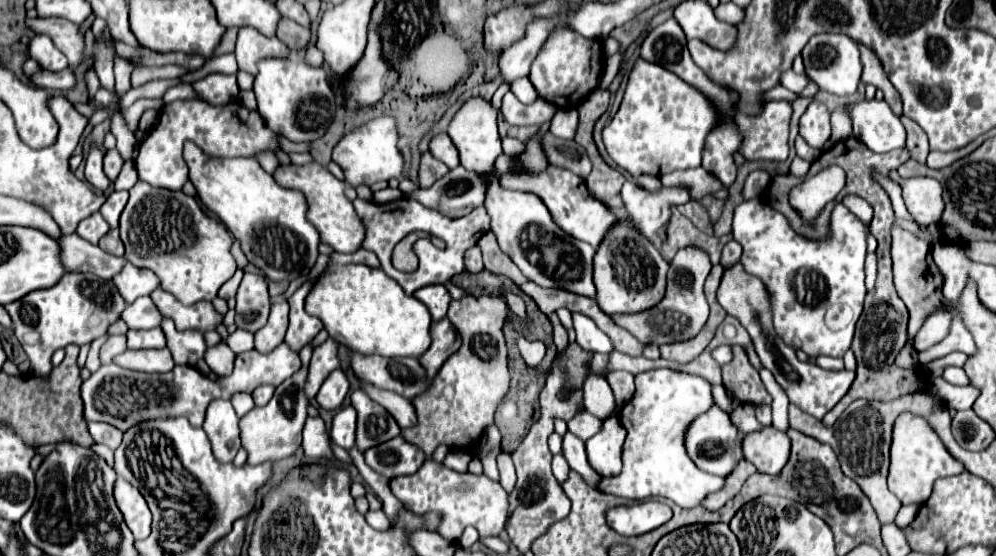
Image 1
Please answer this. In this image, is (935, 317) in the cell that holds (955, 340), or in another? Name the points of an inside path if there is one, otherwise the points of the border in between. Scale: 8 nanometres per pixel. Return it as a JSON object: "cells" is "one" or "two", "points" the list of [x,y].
{"cells":"two","points":[[917,353],[923,352],[924,350],[931,348],[933,345],[940,343],[948,335],[951,326],[952,313]]}

